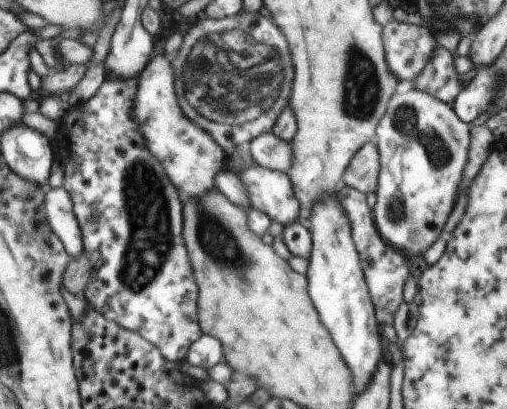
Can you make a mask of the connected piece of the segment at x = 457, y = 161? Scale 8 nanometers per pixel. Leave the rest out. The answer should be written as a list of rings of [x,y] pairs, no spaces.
[[[411,89],[406,93],[395,93],[387,107],[387,112],[376,128],[375,144],[378,147],[379,172],[375,219],[379,231],[388,244],[395,244],[402,252],[422,254],[430,248],[440,236],[448,214],[452,212],[452,204],[456,200],[456,190],[460,188],[462,170],[466,166],[468,144],[470,144],[470,126],[464,124],[452,106],[431,93]]]

